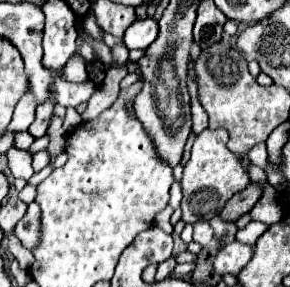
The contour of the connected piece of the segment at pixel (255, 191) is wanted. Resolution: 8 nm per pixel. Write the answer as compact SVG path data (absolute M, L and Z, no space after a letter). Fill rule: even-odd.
M250 183L250 187L246 187L244 191L240 191L238 195L234 195L228 203L226 203L226 207L224 207L224 211L222 211L222 219L226 221L226 219L238 219L238 217L242 217L244 213L250 213L250 209L256 205L256 201L260 199L260 195L262 195L262 187L258 187L258 185L254 185L254 183Z

